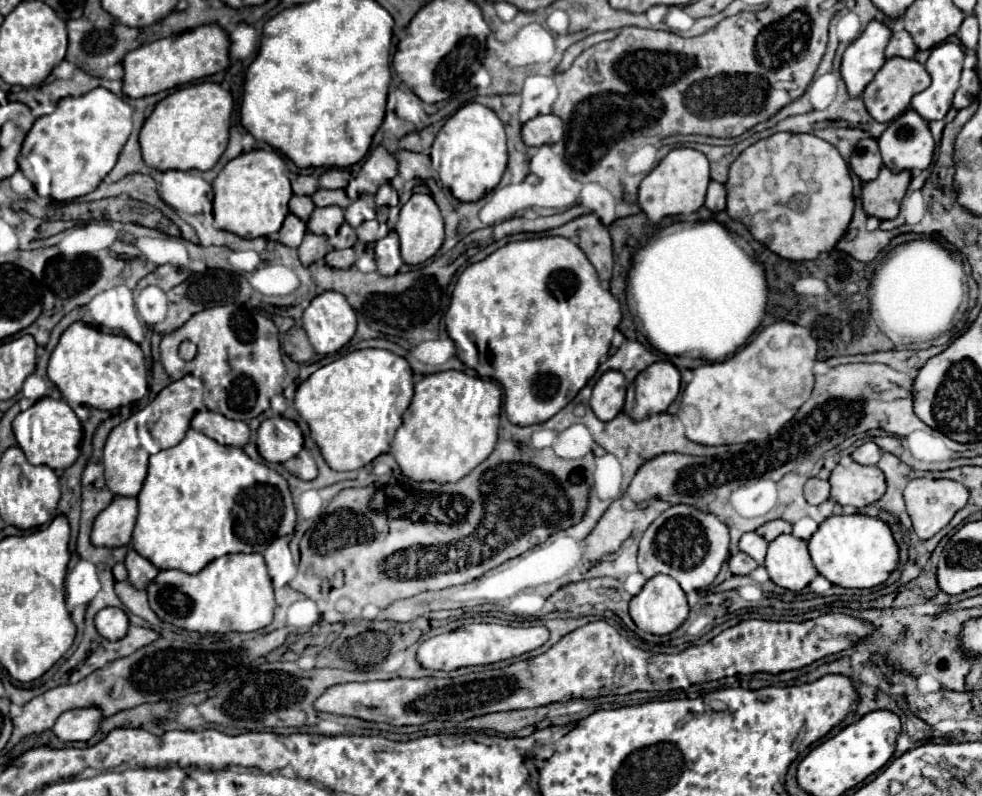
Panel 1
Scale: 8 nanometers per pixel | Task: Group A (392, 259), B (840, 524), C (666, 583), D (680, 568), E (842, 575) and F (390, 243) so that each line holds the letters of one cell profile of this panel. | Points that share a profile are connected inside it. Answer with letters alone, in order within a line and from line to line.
A F
B E
C
D

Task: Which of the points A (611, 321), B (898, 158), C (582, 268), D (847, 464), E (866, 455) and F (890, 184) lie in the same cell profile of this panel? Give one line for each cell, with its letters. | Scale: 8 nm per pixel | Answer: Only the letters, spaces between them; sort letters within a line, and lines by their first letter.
A C
B
D
E
F

